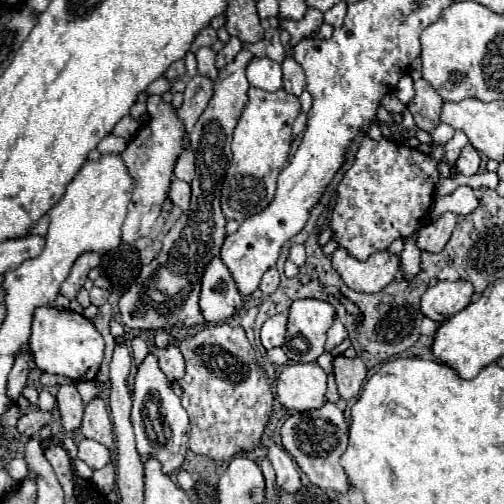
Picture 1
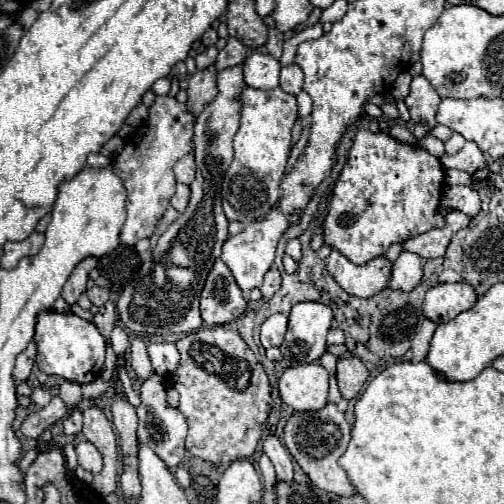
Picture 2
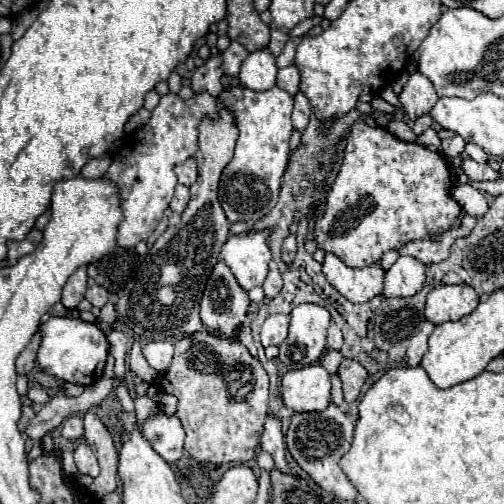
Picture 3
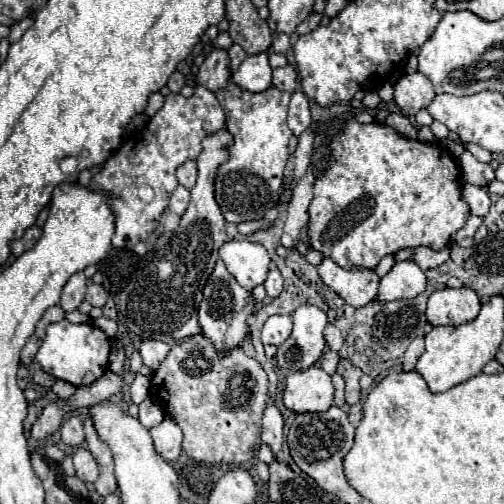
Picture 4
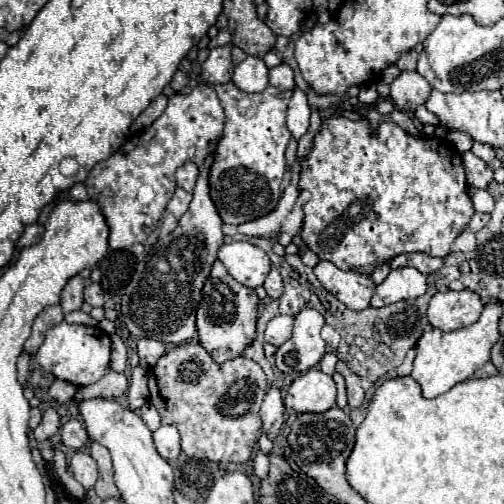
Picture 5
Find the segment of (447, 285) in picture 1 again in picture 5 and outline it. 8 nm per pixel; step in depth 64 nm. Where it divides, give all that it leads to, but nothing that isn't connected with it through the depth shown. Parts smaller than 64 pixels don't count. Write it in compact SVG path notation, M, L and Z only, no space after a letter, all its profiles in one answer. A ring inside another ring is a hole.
M472 290L436 292L428 304L428 320L434 328L456 330L474 324L480 318L484 304Z

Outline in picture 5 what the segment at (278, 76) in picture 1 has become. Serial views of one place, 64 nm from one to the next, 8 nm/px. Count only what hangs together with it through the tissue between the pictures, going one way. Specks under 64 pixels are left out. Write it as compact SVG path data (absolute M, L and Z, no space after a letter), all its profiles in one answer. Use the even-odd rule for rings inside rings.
M248 56L236 66L232 82L242 92L262 92L268 86L268 68L264 60L258 56Z

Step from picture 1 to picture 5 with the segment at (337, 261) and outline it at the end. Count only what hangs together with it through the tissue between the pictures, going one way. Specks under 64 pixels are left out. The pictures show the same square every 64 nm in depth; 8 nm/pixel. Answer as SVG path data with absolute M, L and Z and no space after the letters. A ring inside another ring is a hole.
M320 260L314 268L314 274L320 284L324 284L324 288L330 290L350 310L364 310L370 306L370 298L376 288L372 276L352 270L344 272L328 260Z

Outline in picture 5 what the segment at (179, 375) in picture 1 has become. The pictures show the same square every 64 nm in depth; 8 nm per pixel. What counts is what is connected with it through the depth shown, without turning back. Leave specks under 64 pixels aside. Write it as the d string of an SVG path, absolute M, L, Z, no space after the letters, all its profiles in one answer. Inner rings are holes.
M152 338L138 340L138 356L140 356L140 366L144 370L152 370L164 352L166 348L164 342L160 340L152 340Z

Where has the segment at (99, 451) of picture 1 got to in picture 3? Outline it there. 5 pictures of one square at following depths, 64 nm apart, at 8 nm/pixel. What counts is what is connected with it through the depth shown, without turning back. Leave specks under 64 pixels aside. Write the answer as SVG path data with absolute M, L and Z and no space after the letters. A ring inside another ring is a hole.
M78 444L76 450L74 450L74 460L76 460L76 466L82 474L88 474L92 478L98 476L98 458L96 454L92 452L92 448L88 444Z

